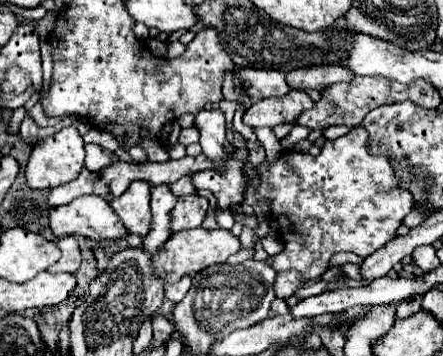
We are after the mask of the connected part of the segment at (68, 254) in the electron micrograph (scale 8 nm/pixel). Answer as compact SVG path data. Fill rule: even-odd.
M62 237L58 241L58 247L62 249L62 257L48 269L50 273L60 273L60 271L68 271L68 273L76 273L80 269L82 263L82 255L80 255L80 247L76 243L74 237Z

